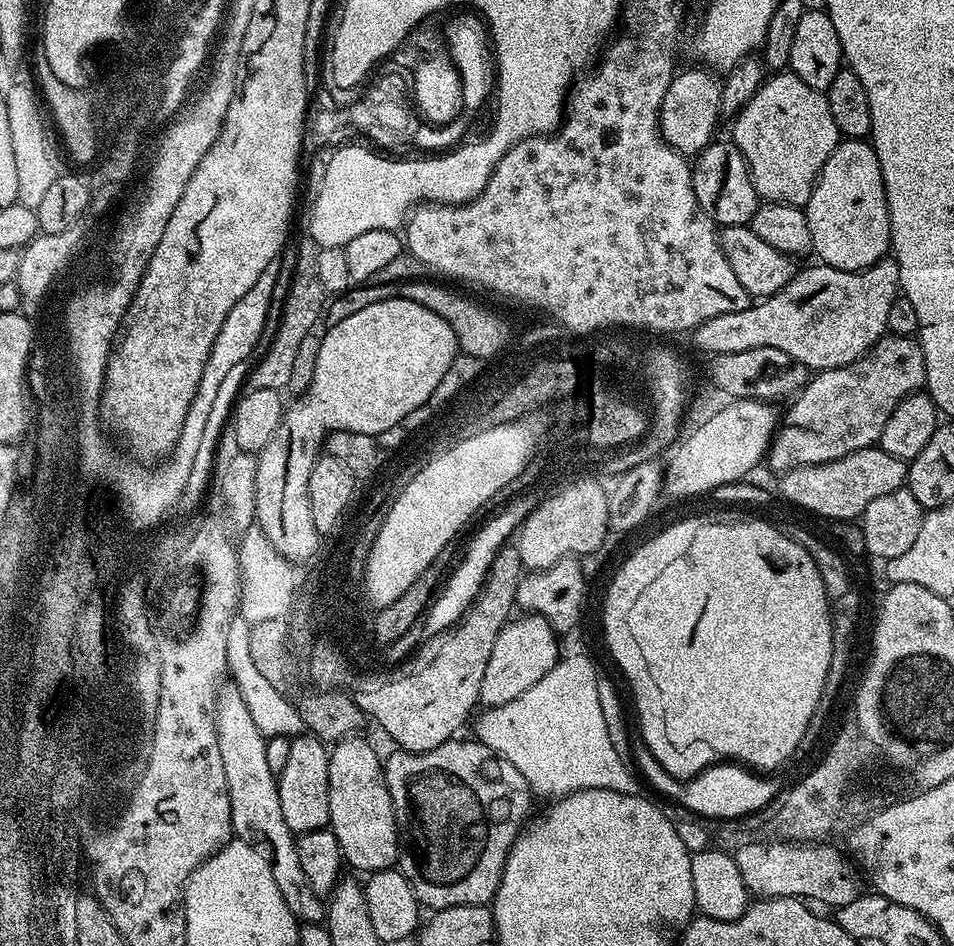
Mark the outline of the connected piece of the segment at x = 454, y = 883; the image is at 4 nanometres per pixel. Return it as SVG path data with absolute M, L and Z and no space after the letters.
M453 738L425 752L392 750L396 752L383 761L384 781L394 806L396 833L400 835L398 871L410 882L416 899L428 910L463 904L491 905L516 837L533 815L534 793L526 778L479 739L460 739Z

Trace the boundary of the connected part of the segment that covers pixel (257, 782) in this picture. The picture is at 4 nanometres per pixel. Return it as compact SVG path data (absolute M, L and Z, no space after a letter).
M233 684L219 687L213 716L218 734L218 751L222 754L222 770L226 770L230 818L235 839L267 855L271 861L274 882L297 921L304 924L321 923L326 916L326 904L306 882L306 874L302 874L302 862L298 862L296 836L290 826L286 826L286 818L282 818L282 802L278 802L276 785L278 776L266 763L265 733L254 724L239 690Z

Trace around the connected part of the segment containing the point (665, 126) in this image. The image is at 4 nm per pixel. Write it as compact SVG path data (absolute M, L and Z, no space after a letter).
M699 67L688 68L685 72L680 70L673 75L666 90L666 98L662 98L660 107L660 135L669 146L682 153L685 158L699 156L704 147L712 143L717 135L716 122L721 119L721 77L707 67Z

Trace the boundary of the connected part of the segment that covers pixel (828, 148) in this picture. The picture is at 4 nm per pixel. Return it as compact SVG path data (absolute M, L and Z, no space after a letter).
M780 70L775 74L769 75L761 84L760 89L758 89L758 91L756 91L756 93L753 94L752 97L750 97L750 99L740 107L739 112L736 113L734 119L731 121L731 124L731 143L736 144L738 146L738 150L746 158L748 169L752 175L752 181L756 187L757 197L764 202L789 204L795 208L804 208L805 205L807 205L810 194L816 185L816 180L820 177L820 171L826 162L826 158L830 158L830 154L833 150L835 150L837 144L839 144L842 139L838 126L834 126L834 114L830 114L830 106L828 105L827 95L825 95L821 89L806 86L806 82L802 82L802 78L798 78L793 72L791 72L791 70Z

